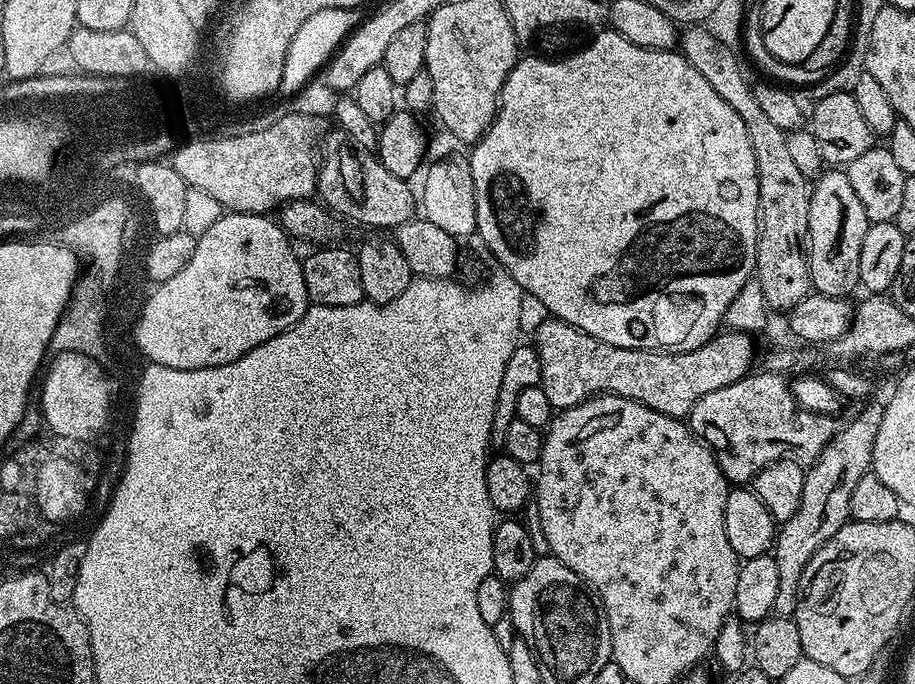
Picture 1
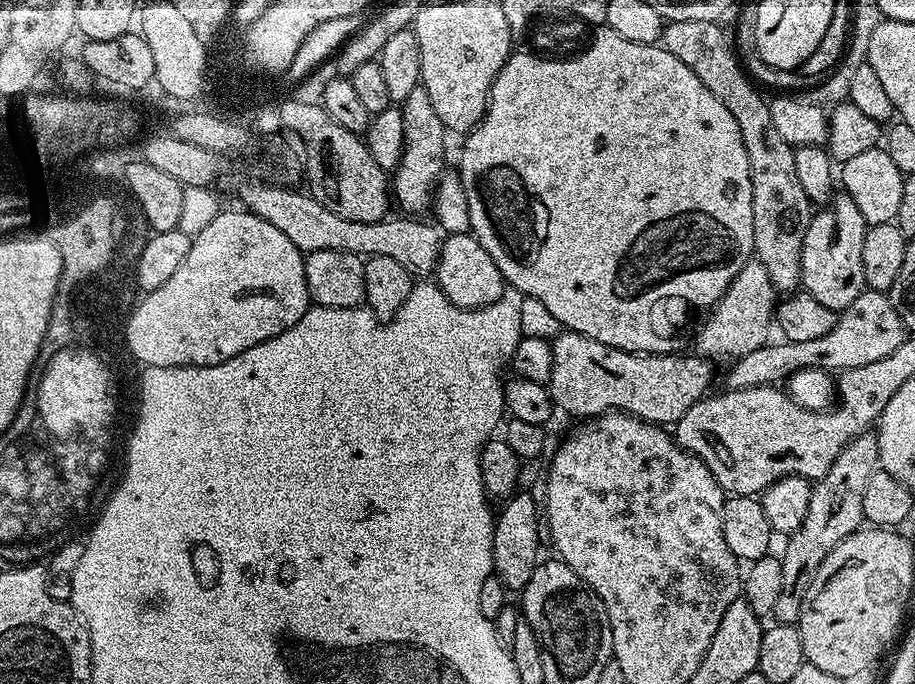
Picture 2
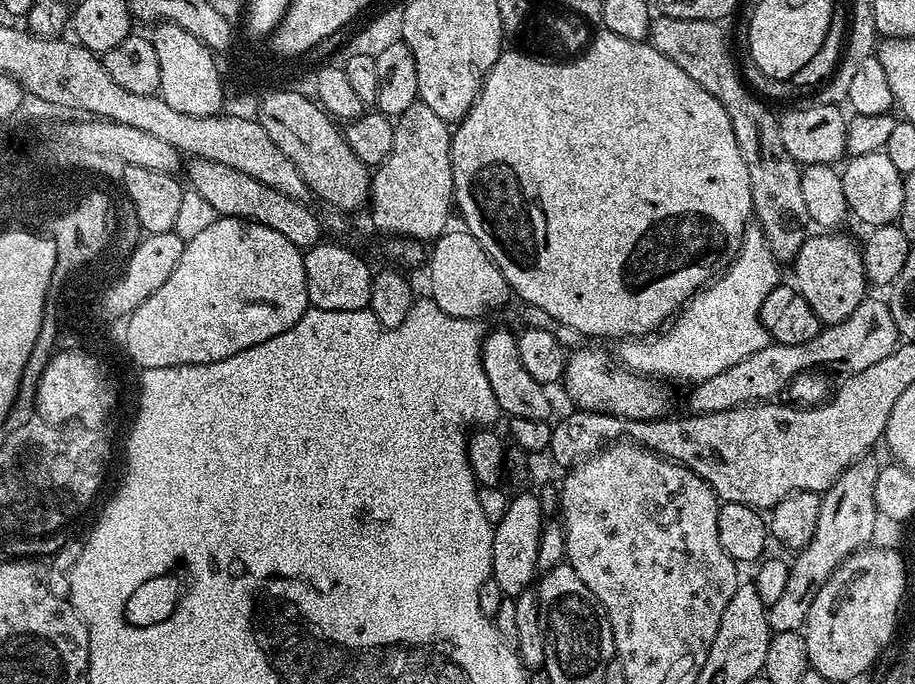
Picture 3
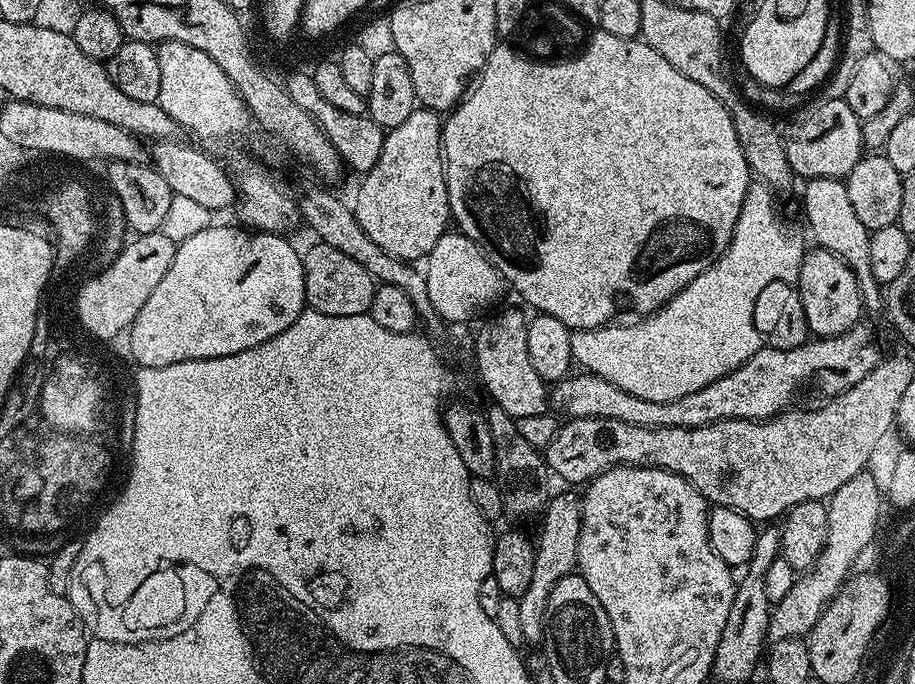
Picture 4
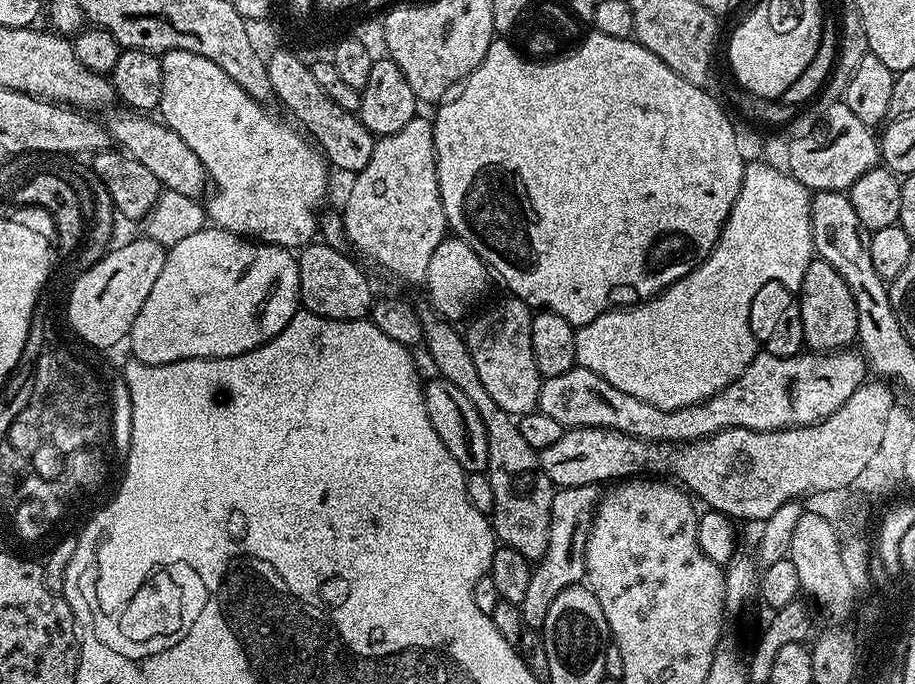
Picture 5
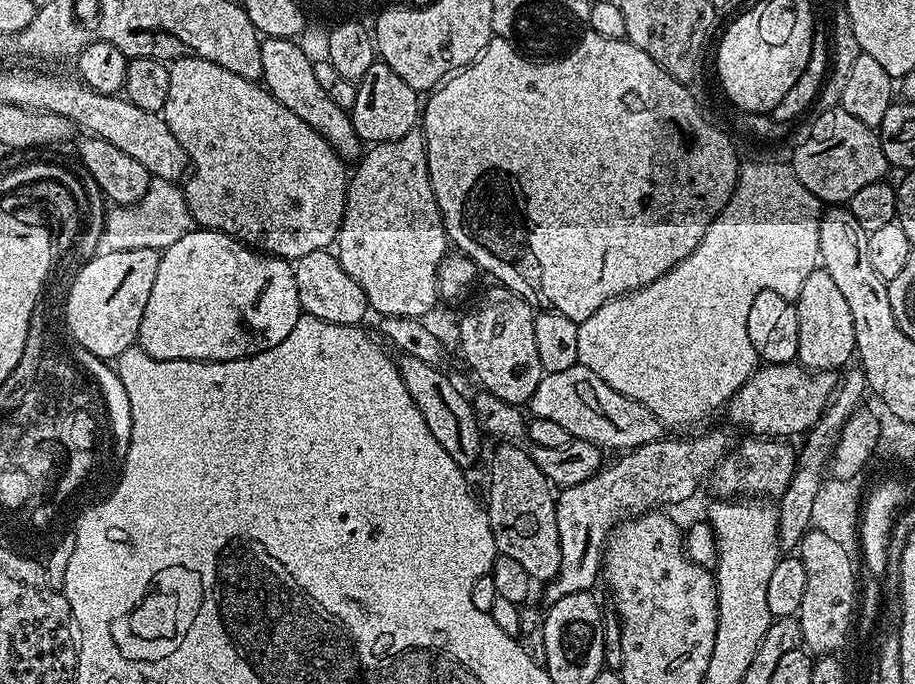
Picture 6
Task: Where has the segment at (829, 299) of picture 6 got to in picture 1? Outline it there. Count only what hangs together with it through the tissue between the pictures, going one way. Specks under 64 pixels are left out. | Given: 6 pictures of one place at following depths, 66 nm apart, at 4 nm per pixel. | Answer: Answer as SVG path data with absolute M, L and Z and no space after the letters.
M821 171L811 185L810 214L808 215L808 269L812 288L827 296L847 297L857 291L860 283L858 258L862 258L862 238L866 238L868 219L858 194L850 187L847 171Z

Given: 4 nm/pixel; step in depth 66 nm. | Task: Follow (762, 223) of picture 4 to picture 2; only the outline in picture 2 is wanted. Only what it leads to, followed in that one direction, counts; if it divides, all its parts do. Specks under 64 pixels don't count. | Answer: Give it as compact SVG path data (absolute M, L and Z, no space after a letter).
M749 262L734 278L734 282L730 282L726 294L722 294L718 303L703 317L704 325L701 326L700 333L696 336L695 351L709 361L717 362L716 360L722 359L723 356L739 358L750 354L750 350L758 350L763 344L769 343L768 331L773 331L774 309L777 304L778 293L772 287L770 274L766 274L766 266L762 266L758 262Z

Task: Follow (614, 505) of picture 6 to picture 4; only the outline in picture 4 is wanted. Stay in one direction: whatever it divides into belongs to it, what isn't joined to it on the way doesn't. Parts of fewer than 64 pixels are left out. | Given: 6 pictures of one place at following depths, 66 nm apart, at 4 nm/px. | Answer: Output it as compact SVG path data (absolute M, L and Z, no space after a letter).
M564 492L561 496L553 495L543 513L544 521L540 524L540 537L535 537L536 557L534 558L534 575L526 594L518 597L519 619L522 622L522 634L528 644L539 645L544 639L544 614L550 602L550 590L558 586L563 576L573 575L578 558L578 534L582 526L580 517L580 496L577 493Z

